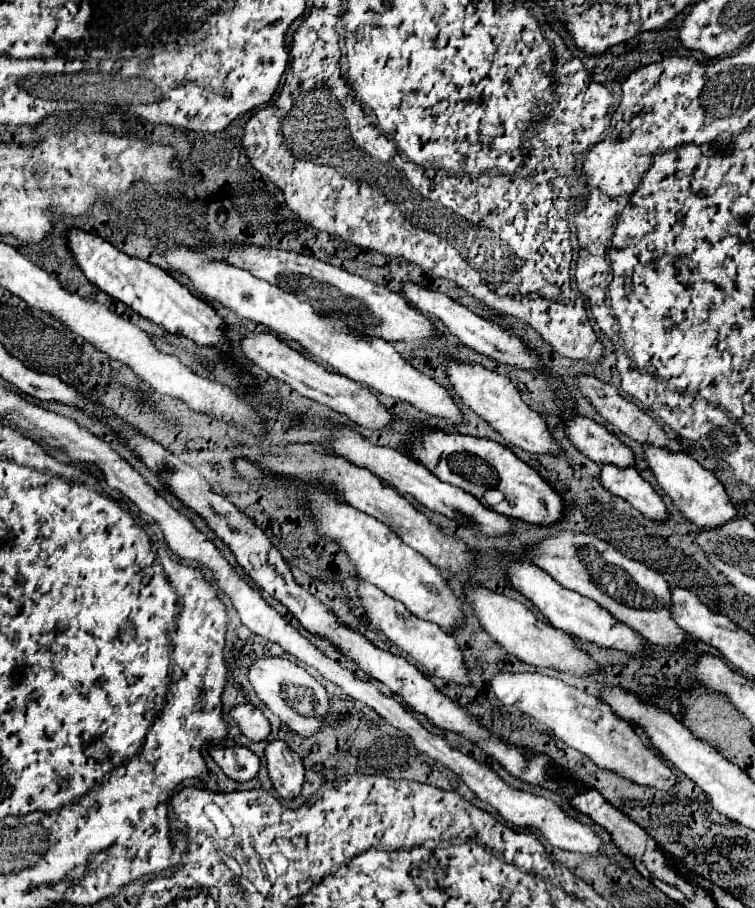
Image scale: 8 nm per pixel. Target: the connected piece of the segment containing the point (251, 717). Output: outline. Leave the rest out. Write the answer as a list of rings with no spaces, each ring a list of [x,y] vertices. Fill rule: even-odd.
[[[239,704],[231,710],[231,716],[237,720],[241,732],[251,740],[251,742],[261,742],[267,740],[271,734],[271,724],[265,718],[265,714],[255,708],[253,704]]]

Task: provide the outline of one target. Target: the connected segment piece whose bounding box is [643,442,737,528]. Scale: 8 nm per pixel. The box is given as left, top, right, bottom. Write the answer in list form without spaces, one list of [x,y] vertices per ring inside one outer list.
[[[643,444],[643,458],[649,466],[649,470],[655,474],[659,486],[663,488],[663,492],[671,498],[671,502],[679,508],[679,512],[693,524],[697,524],[699,528],[713,528],[719,526],[723,522],[727,522],[729,518],[735,518],[735,506],[729,500],[729,496],[725,494],[723,484],[715,478],[713,472],[705,470],[699,462],[695,462],[689,454],[683,452],[671,452],[667,448],[659,448],[653,444]]]

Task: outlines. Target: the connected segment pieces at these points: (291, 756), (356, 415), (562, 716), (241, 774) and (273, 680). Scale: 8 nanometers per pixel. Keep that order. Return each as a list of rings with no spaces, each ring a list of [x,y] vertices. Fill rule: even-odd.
[[[281,740],[271,742],[265,748],[265,758],[269,768],[269,778],[277,794],[285,800],[297,798],[305,782],[303,760]]]
[[[247,332],[241,338],[241,350],[255,366],[263,368],[273,378],[283,380],[293,390],[297,390],[301,396],[311,398],[319,404],[325,404],[325,406],[329,406],[329,408],[333,408],[341,414],[347,414],[353,422],[357,422],[361,426],[379,430],[379,428],[387,426],[387,422],[391,420],[391,414],[385,410],[385,406],[381,406],[377,402],[377,398],[363,384],[357,384],[351,378],[345,378],[343,374],[329,372],[325,366],[321,366],[321,364],[305,358],[301,352],[289,348],[285,342],[281,342],[271,332]]]
[[[499,670],[491,678],[489,686],[505,706],[513,706],[523,714],[541,720],[557,734],[559,740],[563,740],[569,748],[575,748],[589,756],[597,766],[615,770],[631,782],[653,786],[657,790],[669,790],[675,784],[675,774],[665,766],[665,762],[641,742],[633,726],[617,718],[611,708],[597,696],[577,690],[561,682],[559,678],[545,676],[539,672]]]
[[[245,746],[231,748],[209,748],[211,758],[221,766],[225,776],[237,782],[253,780],[261,768],[261,760]]]
[[[267,656],[249,668],[249,682],[267,708],[301,738],[311,738],[323,728],[323,714],[329,708],[329,696],[327,690],[305,668],[285,658]]]

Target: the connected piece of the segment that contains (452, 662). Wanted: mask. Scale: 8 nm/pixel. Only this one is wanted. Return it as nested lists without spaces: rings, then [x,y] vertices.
[[[357,580],[357,594],[359,594],[359,600],[365,608],[365,614],[371,622],[371,626],[381,630],[401,652],[407,652],[415,662],[419,662],[427,670],[429,676],[447,678],[447,680],[457,682],[457,684],[469,684],[467,668],[463,664],[463,654],[461,654],[461,650],[451,634],[443,632],[433,622],[417,618],[401,602],[395,602],[383,590],[369,584],[367,580]]]

